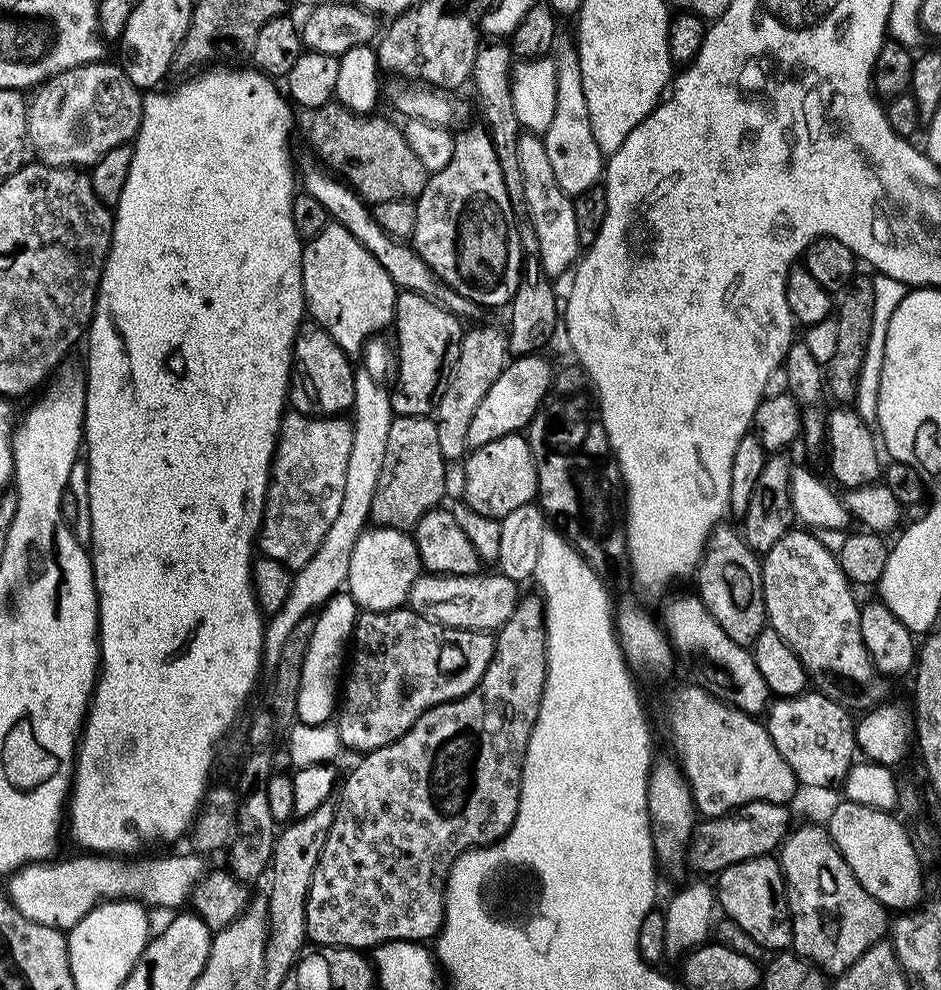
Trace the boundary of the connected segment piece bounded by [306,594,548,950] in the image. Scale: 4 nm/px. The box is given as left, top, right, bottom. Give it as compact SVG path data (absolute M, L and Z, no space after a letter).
M521 595L516 602L514 614L510 614L508 621L495 633L495 638L494 658L490 658L490 666L486 666L482 682L478 682L478 686L474 686L470 694L426 710L422 718L418 718L418 722L414 722L414 726L410 726L410 730L402 734L402 738L361 755L357 759L360 761L353 766L352 773L345 780L343 777L338 788L338 799L335 801L334 826L330 826L330 834L326 834L326 846L322 846L318 866L314 866L314 882L310 882L310 894L306 898L306 930L308 940L313 945L329 944L335 948L372 950L390 940L431 941L440 935L444 926L444 887L448 884L448 875L454 862L470 848L496 843L508 833L510 826L514 826L514 818L520 805L520 779L524 773L524 759L530 734L536 725L538 710L542 706L548 673L548 631L544 625L543 599L539 595Z

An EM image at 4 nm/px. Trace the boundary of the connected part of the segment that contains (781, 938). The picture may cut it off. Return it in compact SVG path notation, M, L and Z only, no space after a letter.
M775 855L759 856L750 858L746 862L738 862L719 872L717 880L720 881L715 881L714 891L718 908L721 913L724 911L723 915L727 919L738 922L738 926L742 926L742 930L746 930L746 934L750 934L750 938L754 938L754 942L758 942L761 949L788 950L792 948L792 915L788 909L788 889L784 887L784 871L780 869L779 859Z

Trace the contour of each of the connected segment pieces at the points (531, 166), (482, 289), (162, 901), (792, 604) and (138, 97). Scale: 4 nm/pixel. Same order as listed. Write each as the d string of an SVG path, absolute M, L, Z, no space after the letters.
M521 135L518 142L518 159L522 168L526 205L529 206L530 221L533 223L534 233L537 234L538 254L545 274L549 278L556 278L563 272L571 273L582 255L578 242L578 221L574 219L573 197L565 193L554 178L546 146L539 135Z
M484 126L468 128L465 132L457 131L455 138L454 154L450 158L450 162L446 162L446 166L442 166L442 170L438 170L429 175L422 194L417 196L414 201L416 205L416 221L414 222L414 234L412 235L410 243L412 247L416 249L417 254L422 258L422 262L426 262L426 266L430 266L430 270L434 270L434 274L443 284L449 284L458 294L462 294L468 300L473 300L478 306L484 307L484 304L488 308L496 308L499 304L503 304L504 306L511 301L519 289L522 275L522 253L519 232L516 229L515 215L511 212L510 198L507 197L506 183L503 182L498 155L495 153L495 148L492 145L488 129Z
M192 850L185 856L164 856L153 864L132 864L136 862L111 854L76 855L80 856L73 860L25 864L11 873L9 880L12 881L6 885L6 891L14 907L42 926L71 930L90 910L110 900L139 898L149 905L179 909L189 903L193 888L206 871L205 857Z
M793 530L788 532L770 550L763 553L760 569L762 570L762 586L764 601L768 615L767 627L782 634L782 642L798 654L798 662L808 671L809 681L815 691L821 692L831 700L837 700L849 710L869 710L889 699L889 681L881 676L874 666L870 654L864 645L860 629L861 605L856 604L853 585L849 584L846 574L842 574L842 566L837 553L830 551L819 540L812 530Z
M97 62L83 64L60 72L35 89L28 106L28 142L35 159L50 168L87 169L97 164L102 154L110 154L114 146L129 143L140 130L140 119L144 117L144 102L141 89L126 78L119 63Z

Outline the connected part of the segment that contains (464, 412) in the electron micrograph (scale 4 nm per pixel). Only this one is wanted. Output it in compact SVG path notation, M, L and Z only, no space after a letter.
M468 328L460 340L460 349L456 365L444 383L444 393L436 404L434 419L438 426L438 446L442 450L445 461L459 461L469 451L466 434L470 431L470 421L478 406L482 406L482 398L486 398L486 390L494 386L498 374L507 366L510 355L508 338L502 331L491 332L488 328Z

